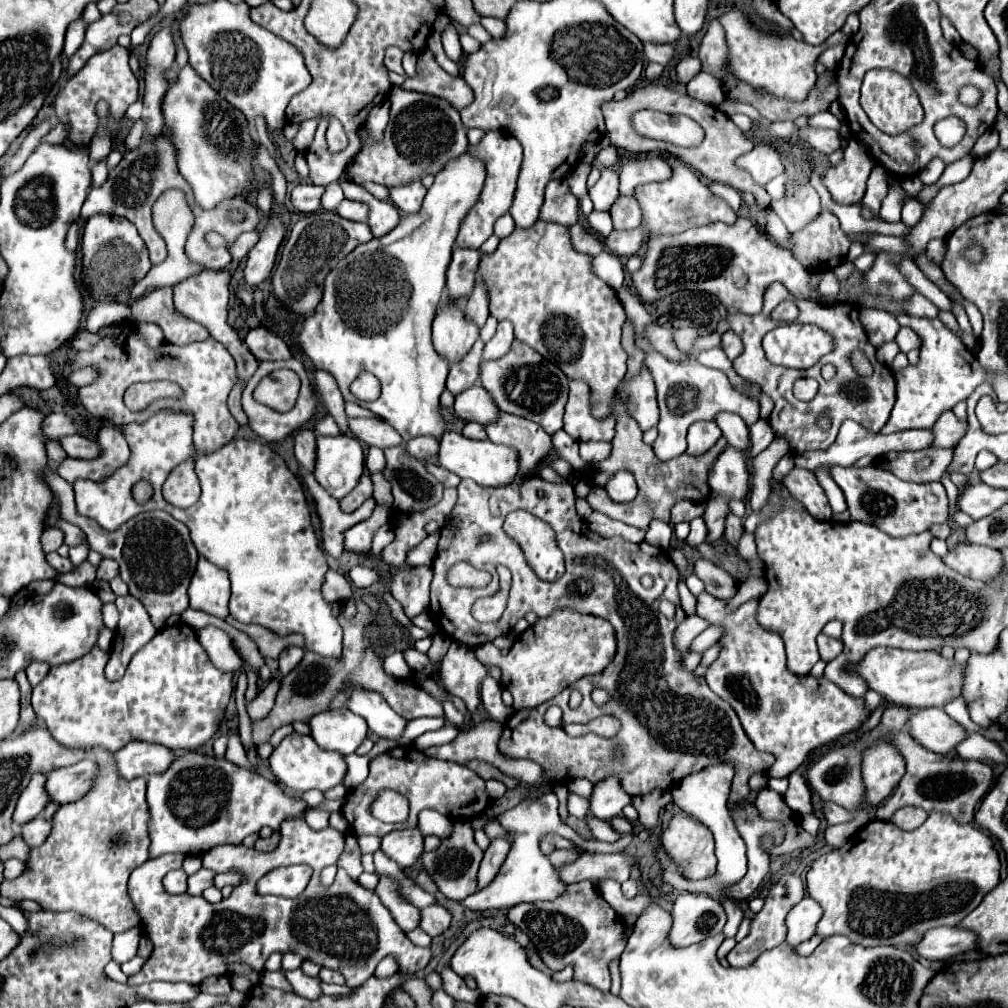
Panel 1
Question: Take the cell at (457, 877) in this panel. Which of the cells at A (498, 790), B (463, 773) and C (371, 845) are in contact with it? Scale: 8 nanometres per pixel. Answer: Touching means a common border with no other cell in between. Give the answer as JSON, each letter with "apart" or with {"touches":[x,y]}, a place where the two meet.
{"A":"apart","B":{"touches":[462,819]},"C":"apart"}

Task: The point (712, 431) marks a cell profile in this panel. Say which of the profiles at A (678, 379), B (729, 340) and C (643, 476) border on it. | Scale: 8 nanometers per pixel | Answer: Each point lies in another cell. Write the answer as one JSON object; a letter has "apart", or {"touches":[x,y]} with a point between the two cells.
{"A":{"touches":[689,427]},"B":"apart","C":{"touches":[705,451]}}

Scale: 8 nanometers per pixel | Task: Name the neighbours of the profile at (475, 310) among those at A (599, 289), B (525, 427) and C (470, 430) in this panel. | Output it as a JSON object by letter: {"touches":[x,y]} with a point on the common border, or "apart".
{"A":{"touches":[485,288]},"B":"apart","C":"apart"}

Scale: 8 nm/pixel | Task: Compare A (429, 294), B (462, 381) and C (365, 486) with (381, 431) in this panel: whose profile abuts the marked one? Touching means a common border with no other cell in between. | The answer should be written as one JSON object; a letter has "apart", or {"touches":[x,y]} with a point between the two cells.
{"A":{"touches":[392,427]},"B":"apart","C":"apart"}

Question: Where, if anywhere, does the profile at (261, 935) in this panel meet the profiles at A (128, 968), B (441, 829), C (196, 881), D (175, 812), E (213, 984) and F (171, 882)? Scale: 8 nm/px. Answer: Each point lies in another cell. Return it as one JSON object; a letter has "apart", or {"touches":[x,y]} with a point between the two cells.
{"A":{"touches":[139,971]},"B":"apart","C":{"touches":[210,869]},"D":{"touches":[221,844]},"E":{"touches":[212,975]},"F":{"touches":[165,887]}}

